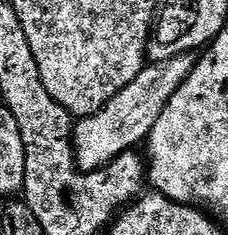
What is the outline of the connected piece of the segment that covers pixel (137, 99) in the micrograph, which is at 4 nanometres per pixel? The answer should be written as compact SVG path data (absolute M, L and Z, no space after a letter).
M194 55L178 56L160 64L151 62L115 95L101 110L76 119L73 124L75 141L75 163L80 172L92 172L116 160L121 154L138 149L139 143L146 141L151 135L155 119L165 110L169 98L177 94L177 90L189 78L197 63Z

